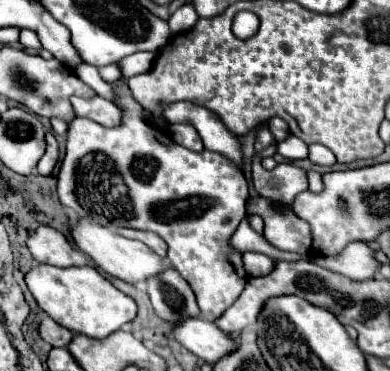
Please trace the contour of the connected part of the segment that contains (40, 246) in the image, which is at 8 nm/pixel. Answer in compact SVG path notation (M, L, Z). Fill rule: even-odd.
M41 225L27 239L27 247L39 263L49 263L55 267L71 267L73 265L73 261L71 261L73 245L61 231L53 229L49 225Z

